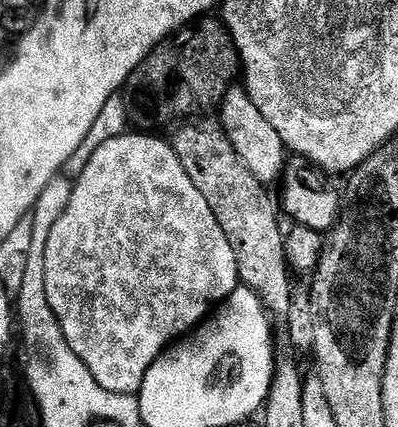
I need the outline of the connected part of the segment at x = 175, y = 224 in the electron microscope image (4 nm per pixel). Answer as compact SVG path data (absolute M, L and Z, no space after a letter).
M125 131L120 137L112 138L108 142L102 143L100 147L93 153L93 157L86 163L85 170L82 171L79 178L74 181L72 194L70 195L70 203L66 203L66 211L62 211L62 215L54 223L54 227L47 230L44 238L44 278L46 279L46 299L50 303L50 307L56 316L56 322L60 325L60 330L64 333L66 343L70 347L70 351L74 351L74 355L78 355L78 359L82 359L82 363L90 371L90 375L94 375L94 379L102 387L106 387L106 391L111 393L127 393L129 395L139 394L142 387L142 379L146 377L148 368L160 358L161 353L173 344L181 335L187 335L205 320L213 312L214 307L219 306L230 294L236 290L236 286L241 284L238 275L238 263L234 251L230 247L230 243L226 243L226 235L222 235L222 227L218 227L218 219L214 215L214 211L210 211L210 203L206 203L206 199L202 195L202 191L198 191L198 187L194 187L194 183L190 183L190 175L186 175L186 167L182 167L182 163L178 159L178 155L174 155L171 144L167 140L159 141L158 138L152 137L156 135L145 135L140 131Z

